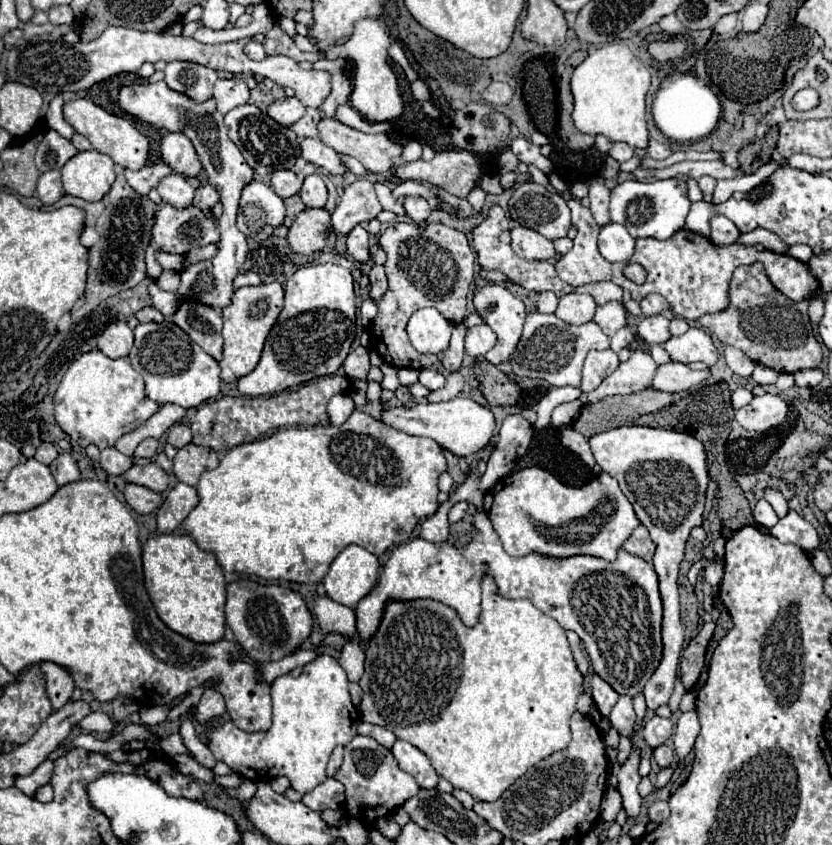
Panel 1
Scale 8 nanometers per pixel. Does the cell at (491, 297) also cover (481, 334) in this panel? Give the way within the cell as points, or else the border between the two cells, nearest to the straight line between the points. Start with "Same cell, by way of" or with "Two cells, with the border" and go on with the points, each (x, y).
Two cells, with the border (482, 322), (489, 325), (497, 337), (496, 345), (484, 355), (484, 359)

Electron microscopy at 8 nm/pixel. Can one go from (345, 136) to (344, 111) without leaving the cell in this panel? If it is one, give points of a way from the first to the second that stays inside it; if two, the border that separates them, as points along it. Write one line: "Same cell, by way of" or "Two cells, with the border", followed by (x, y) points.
Two cells, with the border (335, 118), (340, 123), (349, 125), (364, 133), (385, 133), (388, 135)

